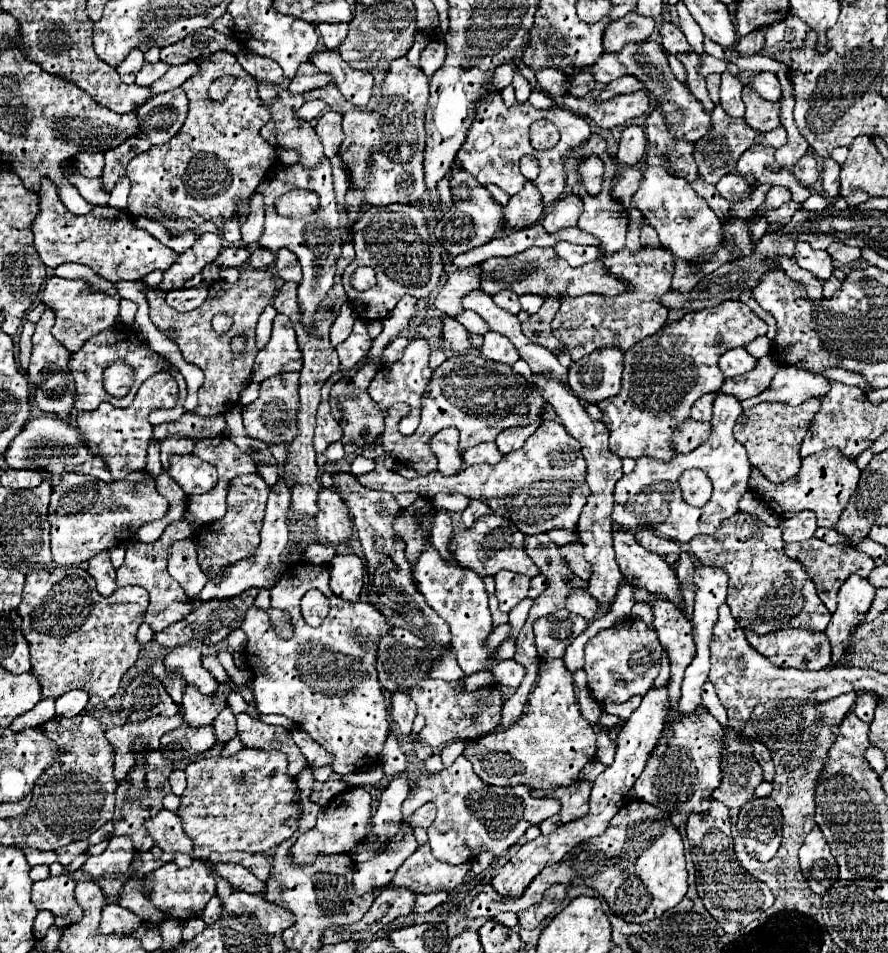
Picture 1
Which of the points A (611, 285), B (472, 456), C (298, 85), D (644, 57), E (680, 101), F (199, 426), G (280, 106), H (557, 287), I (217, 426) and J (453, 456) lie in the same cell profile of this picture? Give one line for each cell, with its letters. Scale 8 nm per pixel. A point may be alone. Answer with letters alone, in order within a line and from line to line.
A H
B
C
D E
F I
G
J

